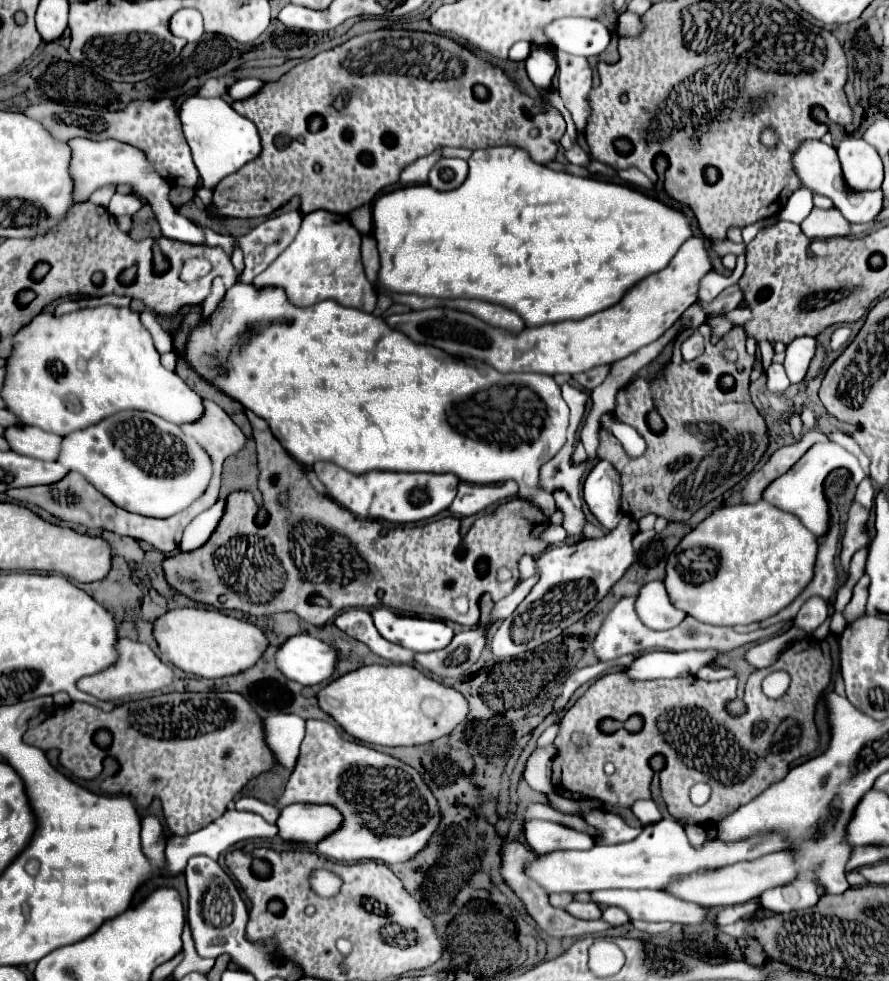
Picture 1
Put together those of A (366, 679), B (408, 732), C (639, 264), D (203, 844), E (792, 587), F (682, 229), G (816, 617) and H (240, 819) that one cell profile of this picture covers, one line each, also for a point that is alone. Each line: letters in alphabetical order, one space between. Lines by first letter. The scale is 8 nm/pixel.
A B
C F
D H
E
G

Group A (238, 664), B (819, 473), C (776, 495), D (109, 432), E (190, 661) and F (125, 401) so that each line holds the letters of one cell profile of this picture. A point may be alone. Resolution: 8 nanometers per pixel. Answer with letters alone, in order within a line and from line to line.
A E
B C
D
F

